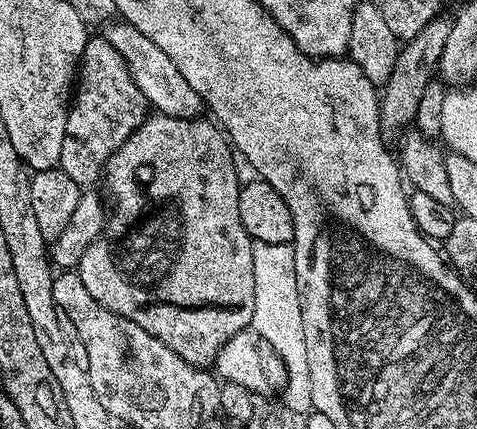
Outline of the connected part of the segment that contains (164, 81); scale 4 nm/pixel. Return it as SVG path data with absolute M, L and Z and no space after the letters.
M124 20L110 21L104 27L103 37L111 44L111 48L115 48L115 52L119 52L119 56L123 56L135 84L156 113L176 118L196 118L202 113L200 95L195 88L191 88L191 84L183 78L183 72L179 72L171 56L167 56L167 52L163 52L163 48L159 48L155 40L143 36L139 28Z

